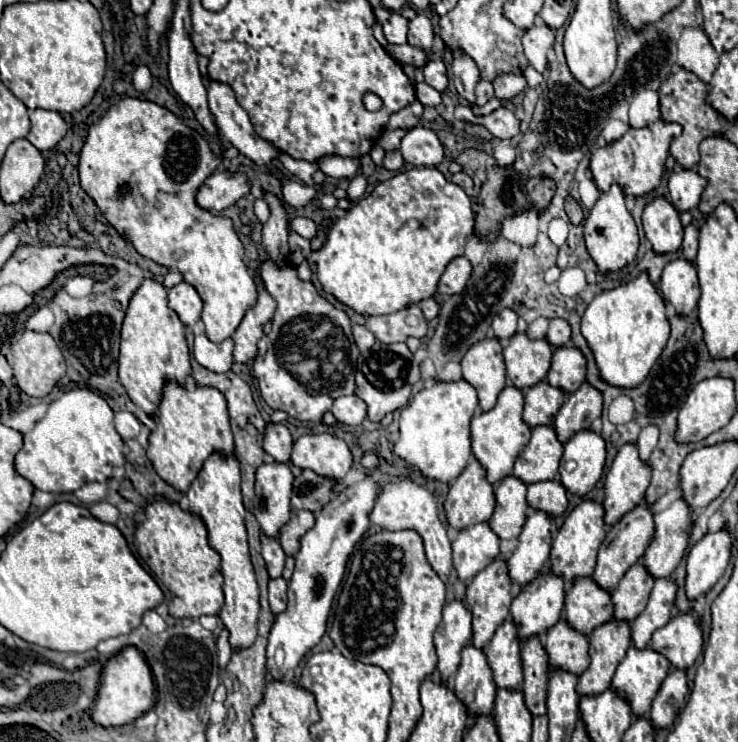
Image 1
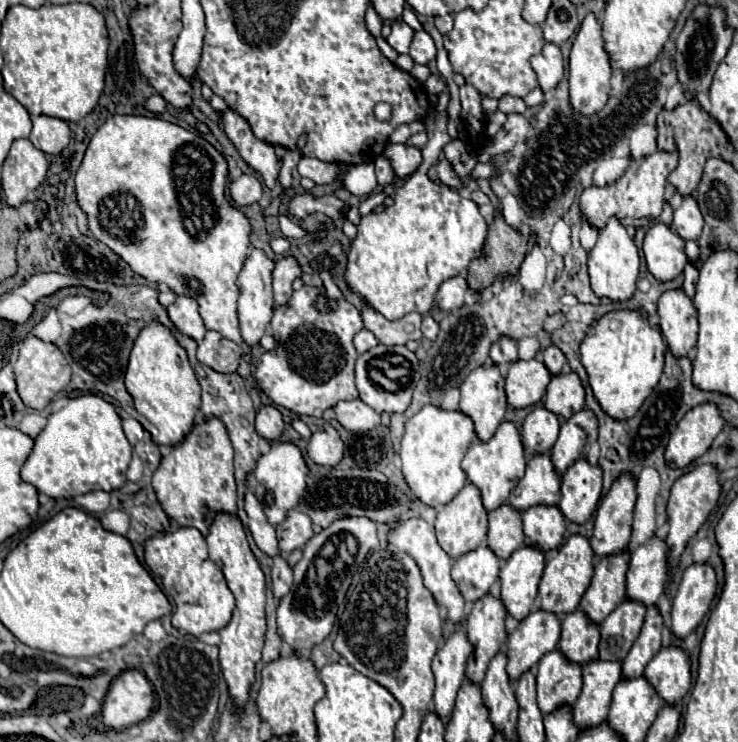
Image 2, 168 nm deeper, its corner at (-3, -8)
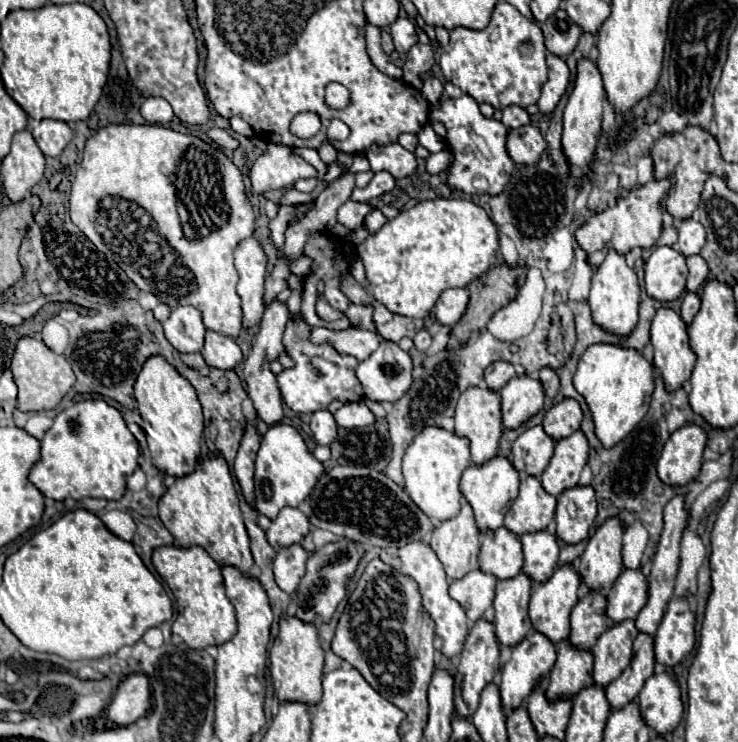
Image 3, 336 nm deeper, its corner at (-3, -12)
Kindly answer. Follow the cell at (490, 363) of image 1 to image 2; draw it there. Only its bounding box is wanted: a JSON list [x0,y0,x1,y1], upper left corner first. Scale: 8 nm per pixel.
[459,366,507,442]

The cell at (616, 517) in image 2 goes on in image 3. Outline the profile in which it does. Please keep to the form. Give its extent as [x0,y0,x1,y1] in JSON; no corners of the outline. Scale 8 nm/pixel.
[579,516,625,590]

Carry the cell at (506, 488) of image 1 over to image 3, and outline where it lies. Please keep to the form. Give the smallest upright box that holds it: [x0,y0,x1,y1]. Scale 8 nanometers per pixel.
[481,526,523,580]

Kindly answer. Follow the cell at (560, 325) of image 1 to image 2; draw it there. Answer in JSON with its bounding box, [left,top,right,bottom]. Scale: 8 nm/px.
[543,346,565,376]

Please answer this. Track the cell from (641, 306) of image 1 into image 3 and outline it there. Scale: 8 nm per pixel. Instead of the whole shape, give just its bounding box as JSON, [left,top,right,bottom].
[573,342,655,448]

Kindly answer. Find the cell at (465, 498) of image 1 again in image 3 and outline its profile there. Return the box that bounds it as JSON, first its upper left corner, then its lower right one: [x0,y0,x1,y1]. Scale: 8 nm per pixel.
[431,498,481,580]

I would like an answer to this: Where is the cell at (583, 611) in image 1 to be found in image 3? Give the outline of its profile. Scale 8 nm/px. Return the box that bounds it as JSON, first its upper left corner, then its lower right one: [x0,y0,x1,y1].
[547,638,593,698]

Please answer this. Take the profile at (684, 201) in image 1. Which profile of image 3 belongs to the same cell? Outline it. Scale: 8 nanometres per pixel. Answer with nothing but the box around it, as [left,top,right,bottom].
[675,218,705,256]

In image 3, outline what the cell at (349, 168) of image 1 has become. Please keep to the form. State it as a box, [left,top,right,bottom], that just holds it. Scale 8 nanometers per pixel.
[251,144,317,194]

